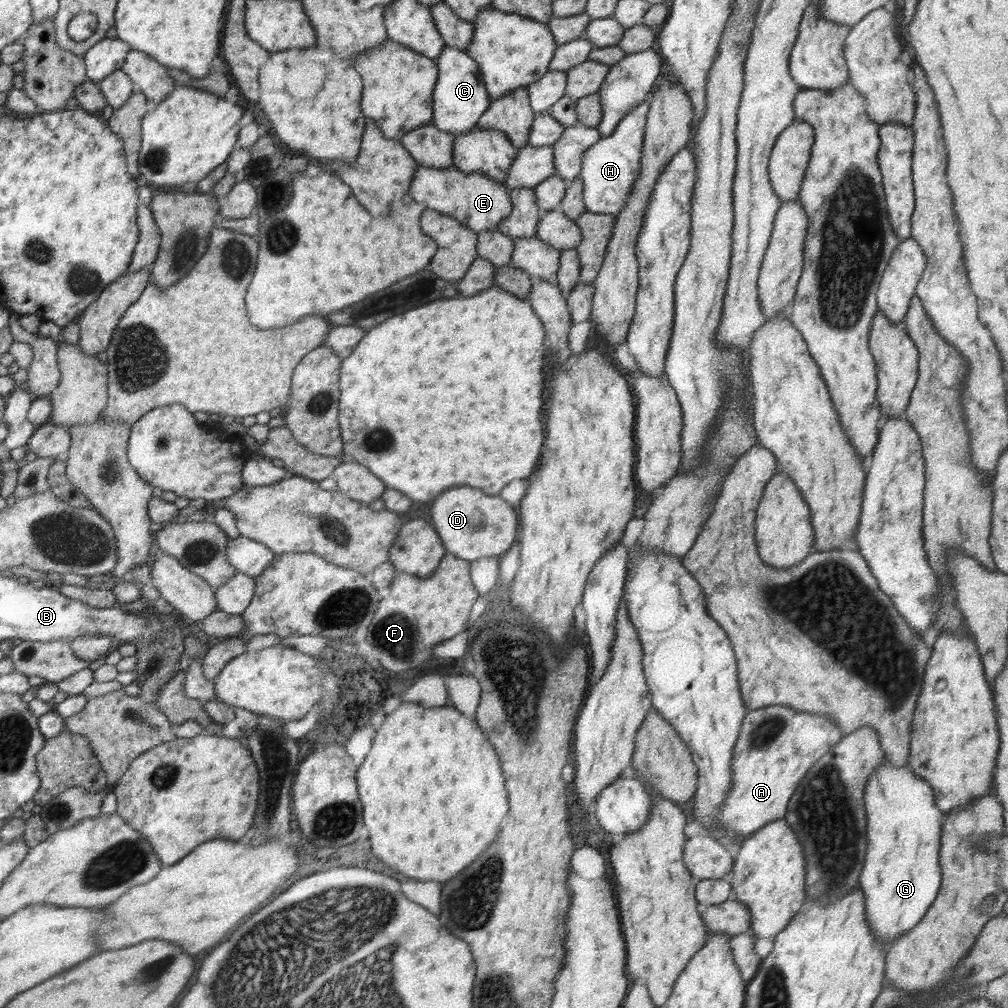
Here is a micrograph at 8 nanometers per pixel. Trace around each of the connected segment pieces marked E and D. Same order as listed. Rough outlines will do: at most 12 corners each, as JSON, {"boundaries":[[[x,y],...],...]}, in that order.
{"boundaries":[[[418,165],[414,200],[474,232],[513,210],[509,190],[481,172]],[[450,488],[430,521],[448,554],[505,554],[516,512],[480,488]]]}

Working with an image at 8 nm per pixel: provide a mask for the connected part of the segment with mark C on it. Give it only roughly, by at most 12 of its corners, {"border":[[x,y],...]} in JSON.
{"border":[[446,46],[436,58],[436,128],[456,136],[492,103],[480,65]]}

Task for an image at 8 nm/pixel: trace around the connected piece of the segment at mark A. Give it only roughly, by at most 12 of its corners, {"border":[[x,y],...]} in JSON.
{"border":[[748,710],[715,823],[744,842],[785,816],[840,740],[826,715]]}

